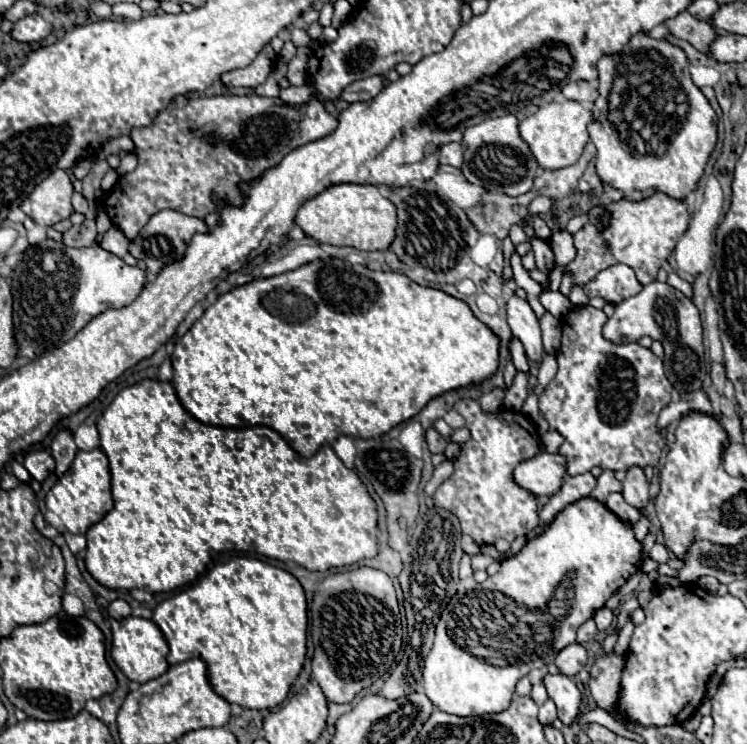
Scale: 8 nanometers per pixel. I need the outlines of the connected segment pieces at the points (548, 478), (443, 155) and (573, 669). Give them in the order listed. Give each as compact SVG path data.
M541 451L537 457L519 463L513 477L523 489L535 495L553 495L563 485L567 473L565 463L565 457L559 453L551 455L547 451Z
M447 143L439 153L439 163L461 167L461 163L463 163L463 147L461 147L461 143Z
M579 643L567 645L567 647L555 657L555 665L557 665L559 673L563 673L563 675L567 675L567 677L577 675L577 673L583 669L585 663L587 663L587 651L585 651L585 647L579 645Z

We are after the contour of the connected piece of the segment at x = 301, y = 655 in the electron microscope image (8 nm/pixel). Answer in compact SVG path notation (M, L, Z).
M237 557L229 563L219 563L219 565L213 565L203 577L199 577L191 587L175 593L173 597L161 601L155 609L153 609L153 617L151 621L161 629L167 645L169 645L169 653L167 653L167 661L169 665L177 665L185 659L189 659L191 655L199 657L205 661L207 665L207 679L213 687L213 691L223 697L225 701L229 703L237 703L241 707L247 707L247 709L273 709L277 707L285 697L287 697L287 691L289 687L293 685L293 681L297 679L301 667L303 667L303 661L305 661L305 651L307 651L307 601L305 601L305 593L303 593L303 587L301 583L287 571L279 569L279 567L273 567L269 563L263 563L259 559L251 559L251 557Z

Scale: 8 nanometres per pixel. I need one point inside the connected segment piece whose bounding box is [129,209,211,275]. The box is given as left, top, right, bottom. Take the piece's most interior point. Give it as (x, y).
(164, 240)

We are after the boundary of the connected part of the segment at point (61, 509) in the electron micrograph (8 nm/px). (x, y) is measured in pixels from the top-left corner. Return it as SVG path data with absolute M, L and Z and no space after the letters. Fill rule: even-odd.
M101 449L93 451L77 451L75 461L69 471L61 475L61 479L51 487L45 495L45 521L55 527L61 535L73 533L83 535L91 525L99 523L107 511L113 509L111 497L111 473L107 455Z

